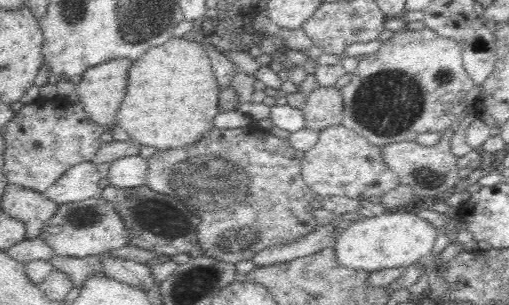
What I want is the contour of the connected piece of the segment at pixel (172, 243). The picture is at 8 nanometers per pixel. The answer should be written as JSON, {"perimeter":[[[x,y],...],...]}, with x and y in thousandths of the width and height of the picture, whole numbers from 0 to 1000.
{"perimeter":[[[291,603],[253,620],[232,620],[210,607],[196,623],[194,643],[218,666],[224,692],[248,738],[255,803],[306,830],[312,852],[358,826],[391,830],[387,741],[397,721],[373,698],[363,669],[354,669],[354,656],[328,636],[303,630],[291,616]]]}

